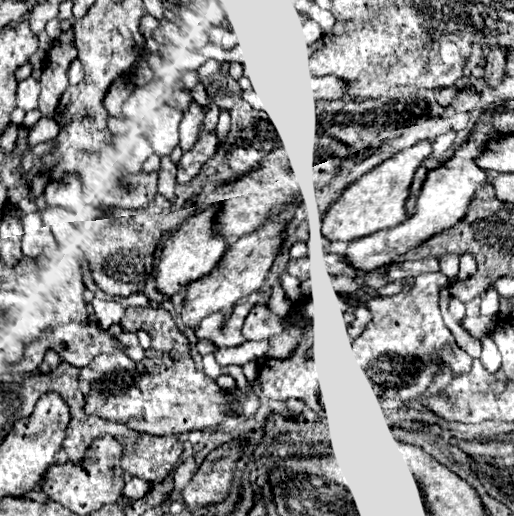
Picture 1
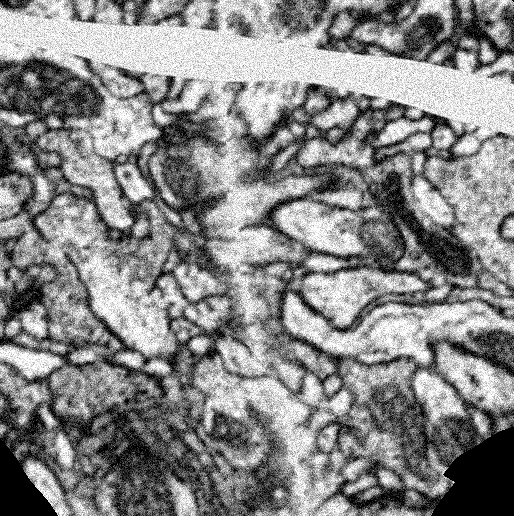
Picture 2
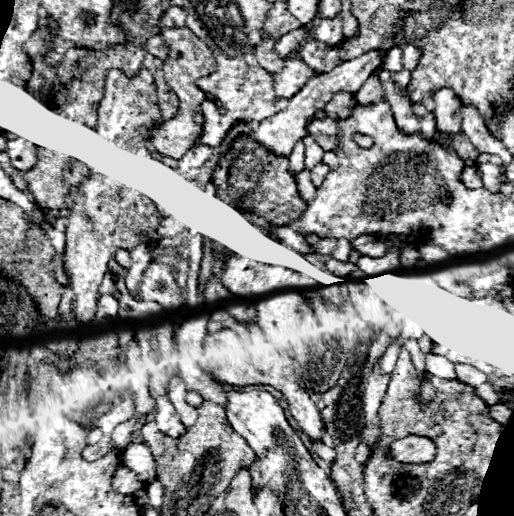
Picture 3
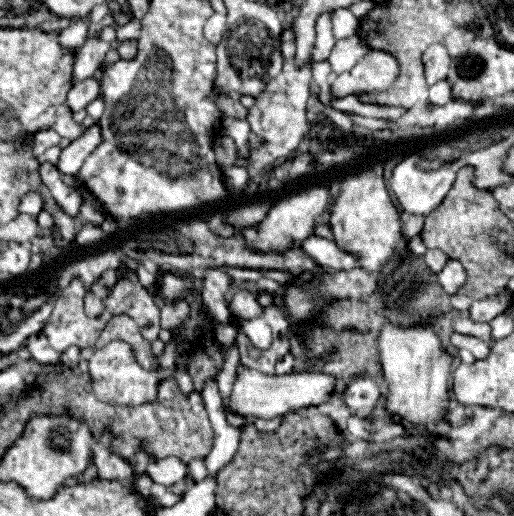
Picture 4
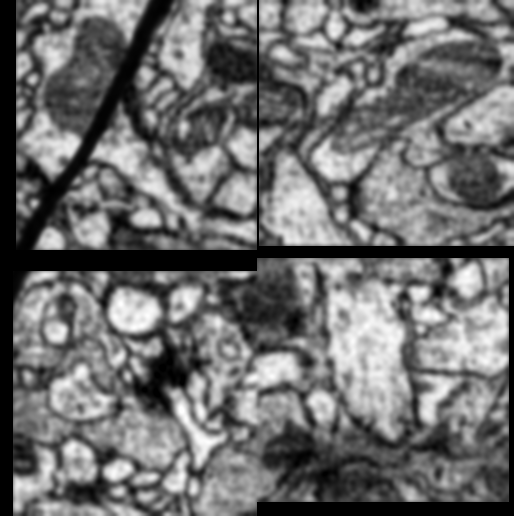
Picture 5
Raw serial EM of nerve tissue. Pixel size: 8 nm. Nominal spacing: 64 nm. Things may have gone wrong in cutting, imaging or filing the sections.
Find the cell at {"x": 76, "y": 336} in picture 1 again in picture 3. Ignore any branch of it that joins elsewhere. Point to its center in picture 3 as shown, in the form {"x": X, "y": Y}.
{"x": 187, "y": 57}

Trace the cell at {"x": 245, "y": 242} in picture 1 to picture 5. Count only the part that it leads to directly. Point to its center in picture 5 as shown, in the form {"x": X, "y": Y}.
{"x": 241, "y": 193}

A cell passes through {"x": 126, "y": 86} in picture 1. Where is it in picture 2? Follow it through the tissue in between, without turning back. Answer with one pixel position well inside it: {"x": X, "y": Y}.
{"x": 342, "y": 27}

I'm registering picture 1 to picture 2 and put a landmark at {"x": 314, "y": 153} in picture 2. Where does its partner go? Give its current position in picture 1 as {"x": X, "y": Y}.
{"x": 184, "y": 163}

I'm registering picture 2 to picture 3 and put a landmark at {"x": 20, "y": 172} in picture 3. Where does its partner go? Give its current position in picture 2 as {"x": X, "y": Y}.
{"x": 52, "y": 339}

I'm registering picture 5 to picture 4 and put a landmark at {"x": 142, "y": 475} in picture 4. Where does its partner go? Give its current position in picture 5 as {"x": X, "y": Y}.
{"x": 113, "y": 487}

